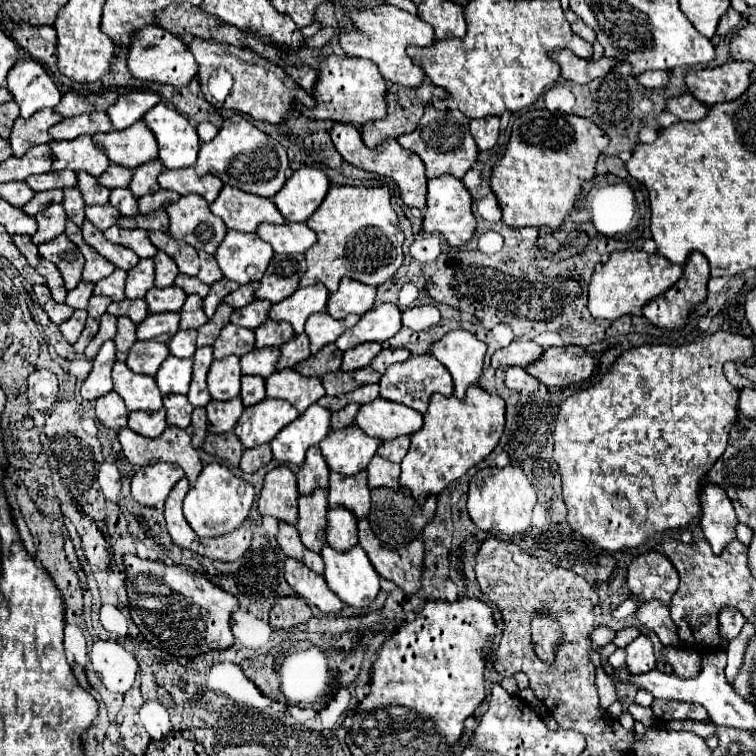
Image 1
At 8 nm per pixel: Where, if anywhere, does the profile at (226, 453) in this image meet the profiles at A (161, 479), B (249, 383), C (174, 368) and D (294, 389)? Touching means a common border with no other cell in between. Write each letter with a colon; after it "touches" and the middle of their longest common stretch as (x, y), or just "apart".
A: apart
B: apart
C: apart
D: apart

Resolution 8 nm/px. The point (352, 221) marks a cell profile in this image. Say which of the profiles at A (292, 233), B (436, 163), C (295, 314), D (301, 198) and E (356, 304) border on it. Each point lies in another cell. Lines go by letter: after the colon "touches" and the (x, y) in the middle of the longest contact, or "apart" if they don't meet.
A: touches (316, 237)
B: apart
C: touches (315, 283)
D: touches (320, 204)
E: touches (355, 280)

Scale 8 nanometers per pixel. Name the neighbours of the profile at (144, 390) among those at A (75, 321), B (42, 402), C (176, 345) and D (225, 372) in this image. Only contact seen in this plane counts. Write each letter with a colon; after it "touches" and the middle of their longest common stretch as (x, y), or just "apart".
A: apart
B: apart
C: apart
D: apart

